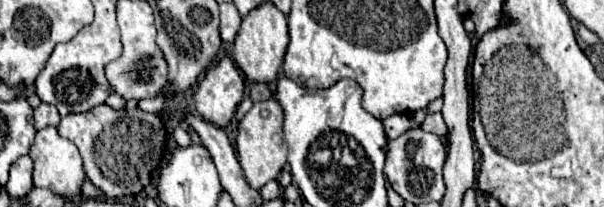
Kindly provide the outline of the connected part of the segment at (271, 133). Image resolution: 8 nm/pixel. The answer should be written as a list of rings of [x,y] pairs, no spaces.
[[[268,99],[262,103],[254,103],[252,109],[244,115],[244,119],[238,123],[238,161],[242,165],[242,171],[248,179],[248,183],[254,189],[260,189],[270,179],[276,179],[282,167],[288,159],[288,143],[284,139],[284,109],[278,101]]]

